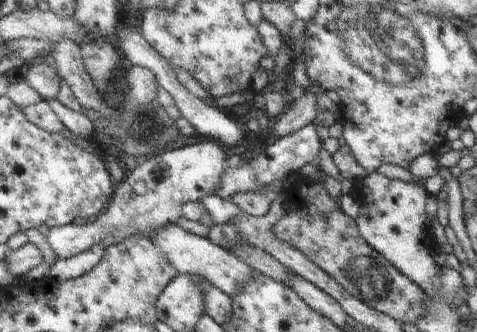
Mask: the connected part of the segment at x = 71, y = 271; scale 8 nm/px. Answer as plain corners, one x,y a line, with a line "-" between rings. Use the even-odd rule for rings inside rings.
96,246
92,250
87,250
78,256
69,259
58,258
54,264
50,266
50,276
56,280
70,280
78,278
91,270
94,270
105,255
104,246

